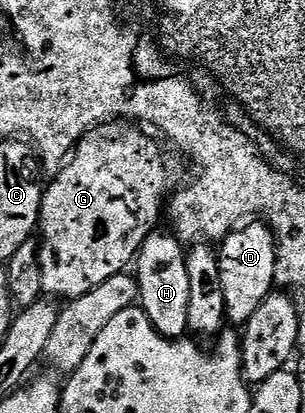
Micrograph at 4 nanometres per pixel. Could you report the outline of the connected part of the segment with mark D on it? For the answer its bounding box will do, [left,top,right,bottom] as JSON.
[218,222,277,325]

